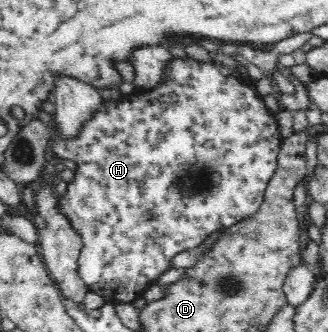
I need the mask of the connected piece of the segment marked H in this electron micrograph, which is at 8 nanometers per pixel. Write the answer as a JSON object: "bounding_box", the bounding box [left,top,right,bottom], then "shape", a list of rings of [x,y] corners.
{"bounding_box":[49,60,283,304],"shape":[[[173,60],[173,66],[167,70],[167,80],[159,84],[159,88],[147,94],[125,96],[121,102],[109,101],[101,104],[101,108],[87,120],[79,132],[79,137],[74,140],[63,141],[58,134],[58,128],[51,124],[52,139],[49,146],[50,156],[56,159],[74,160],[76,169],[74,179],[67,184],[67,190],[60,196],[57,209],[69,219],[71,227],[83,237],[83,248],[78,258],[78,273],[87,289],[95,294],[105,296],[109,304],[132,303],[142,297],[143,292],[160,280],[161,274],[171,268],[171,260],[179,252],[191,251],[207,240],[213,232],[227,228],[241,222],[244,218],[253,216],[261,206],[269,180],[277,168],[278,154],[281,152],[283,136],[280,133],[274,114],[267,111],[263,97],[256,91],[255,81],[238,80],[222,64],[201,64],[197,60]]]}

